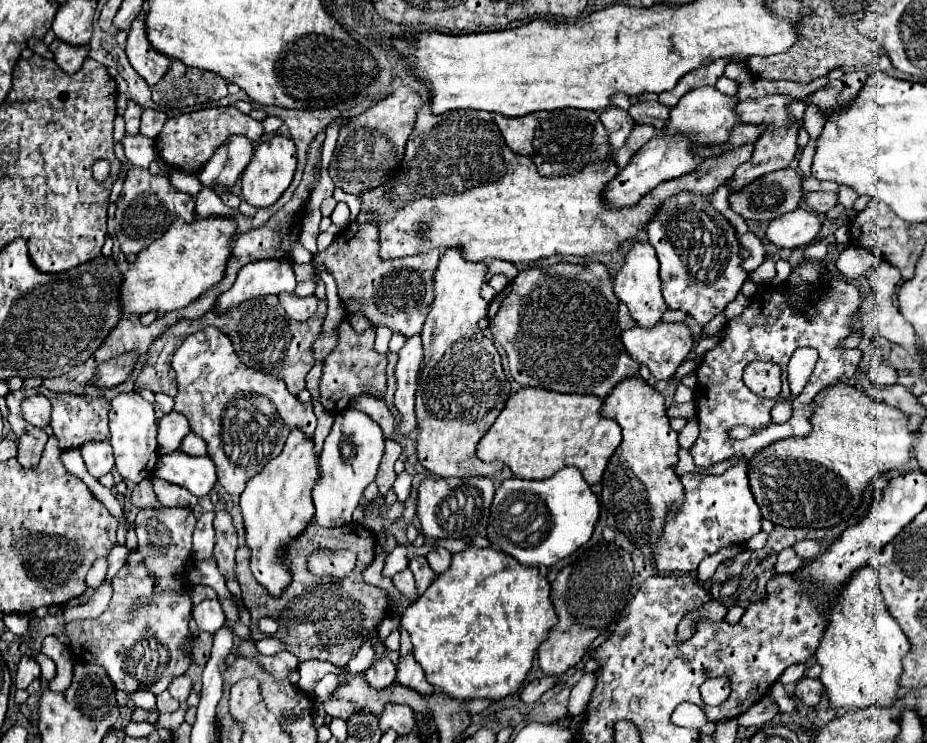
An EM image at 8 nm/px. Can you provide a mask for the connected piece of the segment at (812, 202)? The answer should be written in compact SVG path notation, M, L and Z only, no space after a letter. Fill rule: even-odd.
M807 192L805 194L807 208L817 214L827 214L837 202L839 202L839 196L833 192Z

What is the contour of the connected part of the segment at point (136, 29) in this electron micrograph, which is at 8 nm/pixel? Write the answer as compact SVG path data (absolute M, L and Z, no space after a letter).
M141 10L137 14L137 18L133 20L133 24L129 28L125 52L129 56L131 66L137 70L137 74L151 86L157 84L165 76L165 70L169 70L169 66L171 66L171 58L167 58L165 54L155 50L147 38L145 10Z

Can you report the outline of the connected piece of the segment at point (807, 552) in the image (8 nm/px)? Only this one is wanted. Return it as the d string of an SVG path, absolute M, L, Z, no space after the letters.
M801 540L801 542L797 542L793 548L795 548L797 556L801 556L803 560L809 560L809 558L813 558L813 556L819 554L821 544L823 544L821 540Z

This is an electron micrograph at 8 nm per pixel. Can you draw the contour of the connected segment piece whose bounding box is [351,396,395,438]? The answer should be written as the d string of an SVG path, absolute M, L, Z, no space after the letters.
M361 396L361 398L355 398L351 402L351 406L355 410L361 410L365 414L369 414L379 426L381 430L385 432L387 438L391 438L395 434L395 424L393 424L393 414L387 410L385 406L385 400L375 400L375 398L369 398L369 396Z

